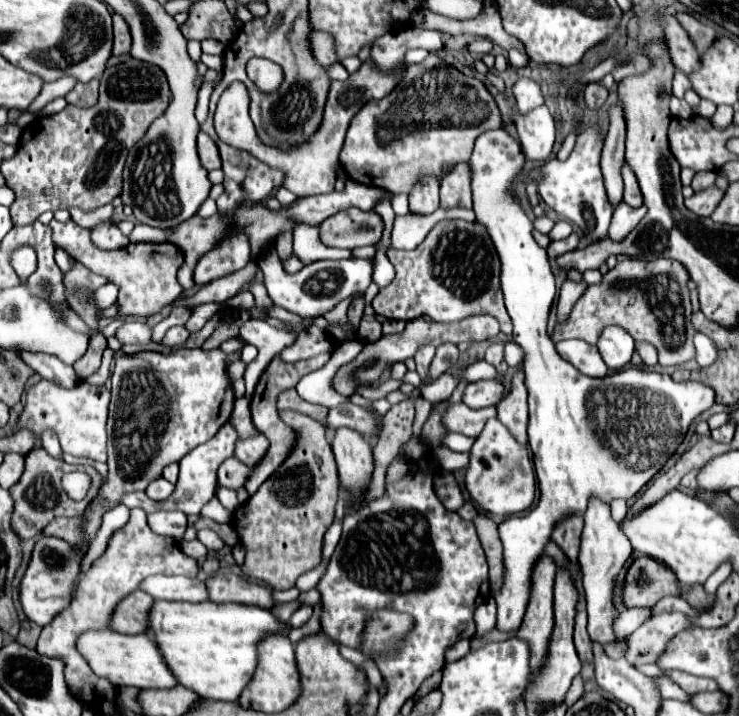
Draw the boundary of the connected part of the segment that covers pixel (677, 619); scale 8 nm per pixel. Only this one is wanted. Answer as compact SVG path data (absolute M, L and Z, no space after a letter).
M665 613L659 617L651 617L627 639L629 643L627 661L631 661L633 665L653 663L665 649L667 641L677 631L687 627L691 627L691 623L685 619L683 613Z

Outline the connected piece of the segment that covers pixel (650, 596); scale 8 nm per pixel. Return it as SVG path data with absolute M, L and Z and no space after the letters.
M639 553L633 557L627 569L621 601L625 607L653 607L665 595L683 597L689 601L689 595L703 593L701 589L701 585L695 585L689 589L689 593L681 593L681 581L677 581L669 567Z

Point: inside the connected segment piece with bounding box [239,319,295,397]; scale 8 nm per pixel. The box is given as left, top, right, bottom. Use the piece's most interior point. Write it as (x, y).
(270, 341)

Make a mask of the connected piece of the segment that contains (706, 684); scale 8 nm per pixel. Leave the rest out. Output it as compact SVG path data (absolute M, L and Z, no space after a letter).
M669 669L669 671L663 671L671 681L675 681L685 693L699 693L699 691L715 691L717 689L717 683L711 681L711 679L705 679L705 677L695 677L695 675L689 675L689 673L681 673L681 671L675 671L675 669Z

